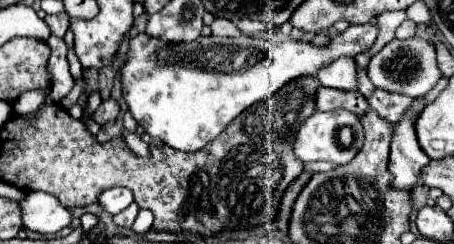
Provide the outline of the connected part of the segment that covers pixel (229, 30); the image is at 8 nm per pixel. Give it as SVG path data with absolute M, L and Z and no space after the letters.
M215 18L213 20L213 24L211 24L211 34L213 36L241 36L241 32L237 30L237 26L231 22L231 20L219 20L219 18Z

